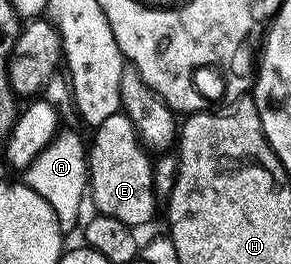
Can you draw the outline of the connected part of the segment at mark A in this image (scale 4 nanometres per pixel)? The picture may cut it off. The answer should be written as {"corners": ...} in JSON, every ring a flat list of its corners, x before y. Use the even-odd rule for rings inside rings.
{"corners":[[60,131,52,137,50,143,44,145,32,161,26,165,23,180,29,187,37,191,57,214,58,224,65,232,76,224,81,204,89,186,87,170,87,146,85,140,75,132]]}

